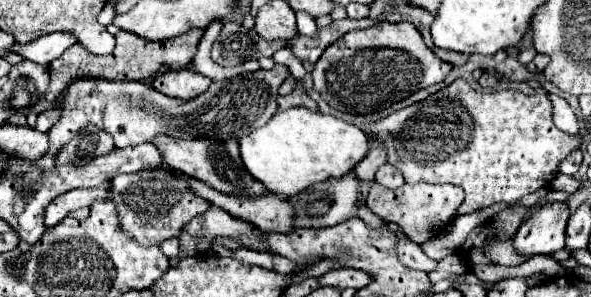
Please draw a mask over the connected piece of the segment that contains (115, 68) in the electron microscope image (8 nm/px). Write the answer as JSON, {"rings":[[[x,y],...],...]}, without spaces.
{"rings":[[[119,30],[115,36],[115,50],[107,56],[97,56],[91,54],[89,50],[81,48],[81,44],[73,44],[71,48],[67,48],[57,60],[53,60],[49,64],[49,76],[51,76],[51,84],[49,84],[49,100],[57,100],[63,96],[63,92],[67,90],[67,86],[73,80],[79,78],[107,78],[107,80],[149,80],[153,78],[157,72],[161,72],[163,68],[169,70],[181,70],[185,68],[195,52],[197,52],[197,40],[201,40],[205,30],[189,30],[185,36],[177,36],[173,40],[161,42],[161,44],[149,44],[145,40],[137,40],[137,36]]]}

